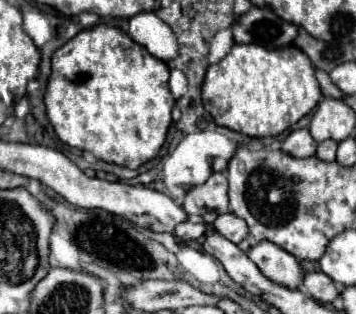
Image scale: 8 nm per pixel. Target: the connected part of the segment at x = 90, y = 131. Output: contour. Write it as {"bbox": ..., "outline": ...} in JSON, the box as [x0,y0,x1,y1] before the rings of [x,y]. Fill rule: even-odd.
{"bbox":[45,25,175,169],"outline":[[[95,25],[53,53],[45,91],[47,117],[63,143],[89,151],[101,161],[139,169],[157,157],[171,125],[175,99],[167,81],[165,61],[149,55],[121,29]]]}

